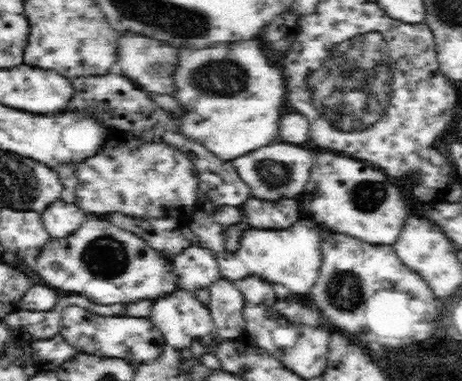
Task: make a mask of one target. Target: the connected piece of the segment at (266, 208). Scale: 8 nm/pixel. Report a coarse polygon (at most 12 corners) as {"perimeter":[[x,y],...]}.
{"perimeter":[[250,197],[242,219],[258,229],[288,229],[301,218],[296,198]]}

